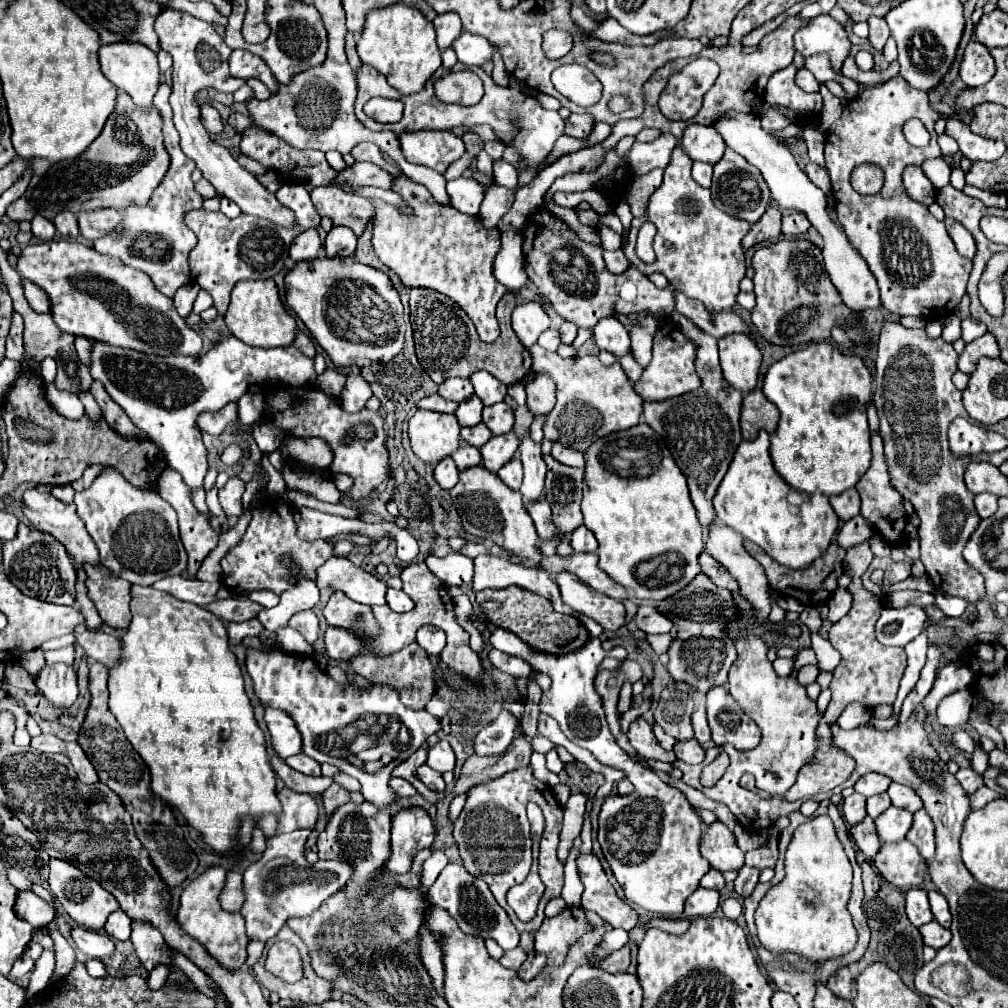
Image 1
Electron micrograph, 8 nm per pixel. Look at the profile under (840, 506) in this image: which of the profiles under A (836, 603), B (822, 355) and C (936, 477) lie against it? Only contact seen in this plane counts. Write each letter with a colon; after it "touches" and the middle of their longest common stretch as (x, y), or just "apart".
A: apart
B: touches (841, 492)
C: apart

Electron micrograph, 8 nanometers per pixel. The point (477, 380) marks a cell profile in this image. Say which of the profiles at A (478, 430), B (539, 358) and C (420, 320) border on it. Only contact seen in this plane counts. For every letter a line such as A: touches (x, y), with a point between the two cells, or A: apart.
A: apart
B: apart
C: touches (491, 374)

